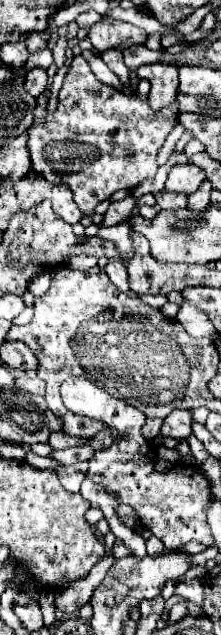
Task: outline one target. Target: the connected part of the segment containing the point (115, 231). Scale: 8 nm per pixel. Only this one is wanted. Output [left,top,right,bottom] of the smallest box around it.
[97,222,134,260]

